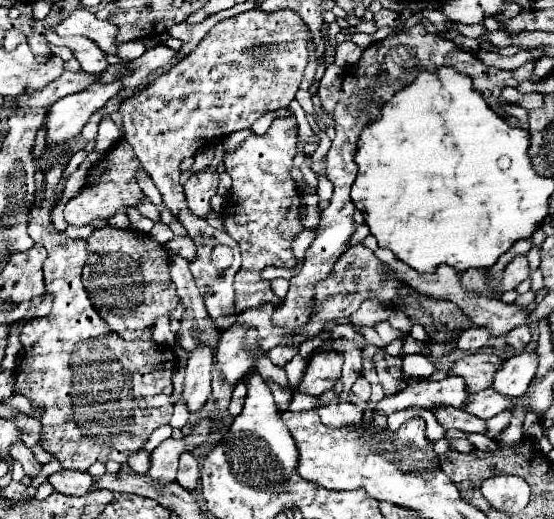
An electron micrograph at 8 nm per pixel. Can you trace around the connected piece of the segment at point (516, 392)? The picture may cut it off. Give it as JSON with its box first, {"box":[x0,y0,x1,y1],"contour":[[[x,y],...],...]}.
{"box":[494,351,538,397],"contour":[[[522,351],[518,355],[512,355],[504,361],[502,369],[494,375],[494,389],[502,395],[522,397],[526,393],[526,387],[530,385],[534,373],[538,369],[538,353],[536,351]]]}

